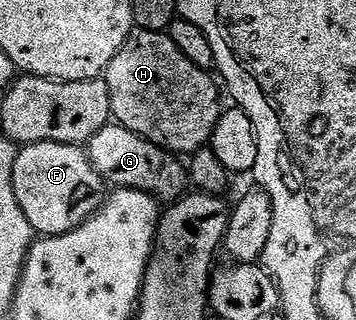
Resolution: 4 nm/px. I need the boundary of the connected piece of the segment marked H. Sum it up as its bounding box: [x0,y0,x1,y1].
[104,30,224,152]

